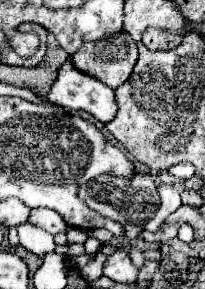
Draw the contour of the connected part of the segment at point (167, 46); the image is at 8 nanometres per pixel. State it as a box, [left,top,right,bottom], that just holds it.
[143,30,183,50]

